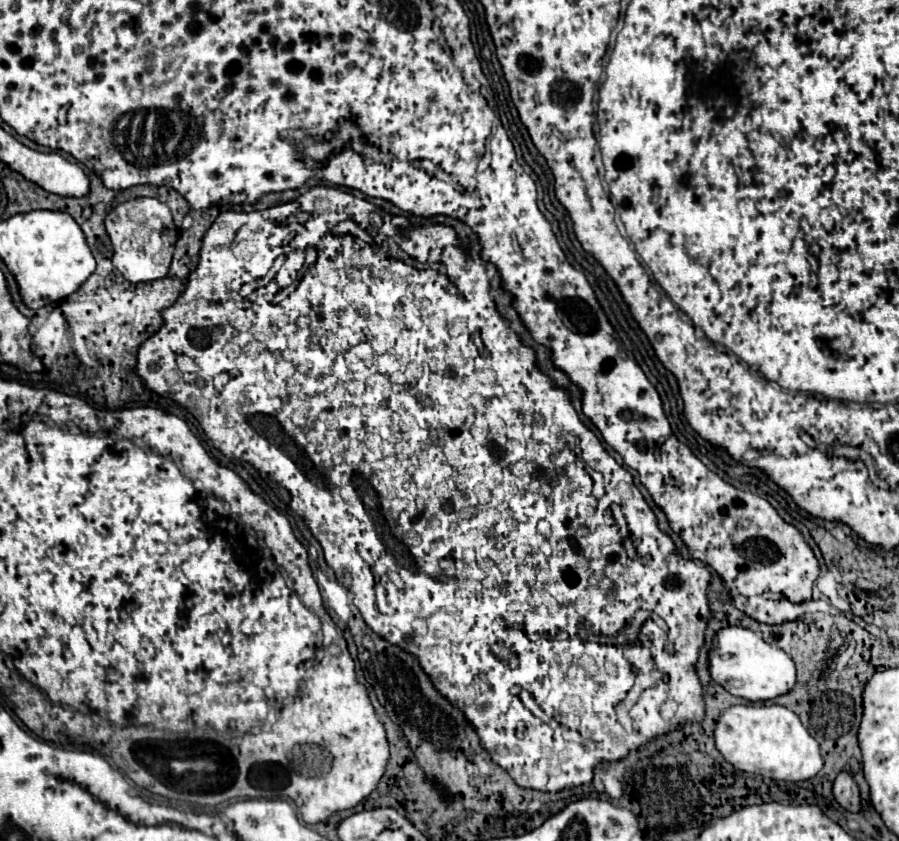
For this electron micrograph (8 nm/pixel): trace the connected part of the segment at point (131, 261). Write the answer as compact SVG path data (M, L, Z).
M134 198L122 202L106 214L104 226L114 246L112 262L128 282L151 282L168 276L172 252L176 246L176 226L164 202L156 198Z

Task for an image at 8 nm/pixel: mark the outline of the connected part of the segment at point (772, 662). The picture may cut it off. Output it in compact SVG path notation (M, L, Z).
M728 626L716 634L716 648L710 652L710 674L730 694L752 702L782 696L796 684L794 660L784 650L764 642L758 634L742 626Z

